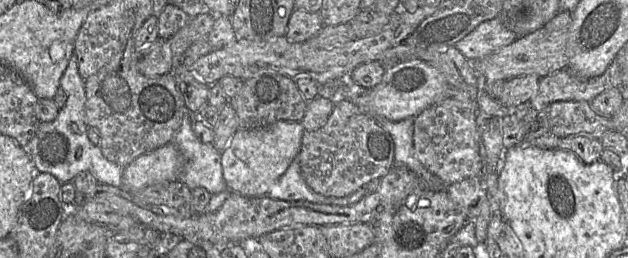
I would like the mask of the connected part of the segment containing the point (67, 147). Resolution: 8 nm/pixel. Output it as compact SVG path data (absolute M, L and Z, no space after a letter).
M73 53L60 79L60 87L67 93L65 105L59 109L57 117L50 122L39 122L27 149L37 173L49 173L60 183L73 182L83 171L89 171L99 184L124 187L122 175L124 167L106 159L99 146L93 144L87 136L85 122L85 80L78 71L77 57Z

